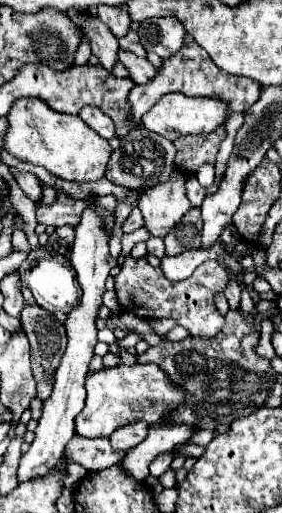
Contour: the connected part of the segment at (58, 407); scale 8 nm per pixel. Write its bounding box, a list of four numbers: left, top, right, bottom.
[18,209,116,483]

